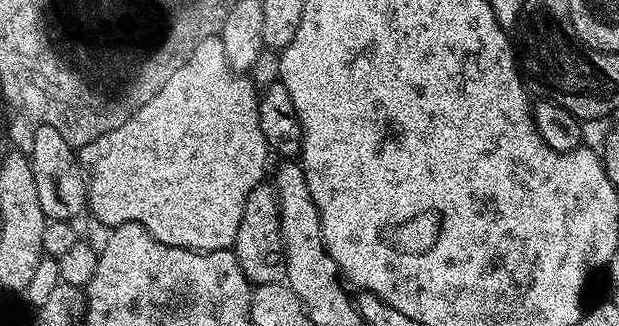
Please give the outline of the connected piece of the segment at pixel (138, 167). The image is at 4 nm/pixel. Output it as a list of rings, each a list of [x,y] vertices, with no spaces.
[[[210,35],[196,43],[194,53],[177,69],[177,73],[173,73],[173,77],[169,77],[165,89],[161,89],[157,97],[145,101],[145,105],[136,109],[117,129],[78,148],[77,158],[85,172],[87,207],[92,211],[91,215],[112,229],[121,226],[122,223],[139,223],[149,234],[157,237],[157,241],[165,245],[184,247],[190,251],[225,251],[234,248],[237,225],[241,225],[241,209],[245,209],[245,197],[249,197],[249,193],[258,183],[264,182],[266,175],[263,174],[267,171],[269,152],[265,133],[261,133],[259,96],[260,92],[250,78],[246,74],[234,71],[229,61],[225,61],[225,45],[221,45],[218,35]]]

